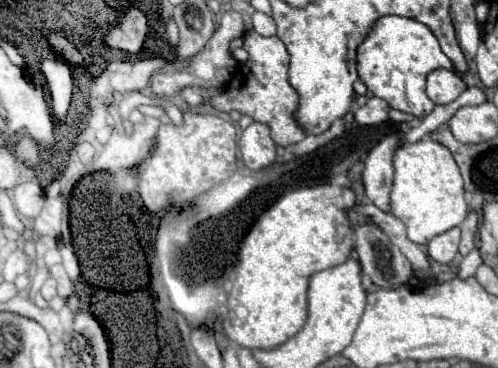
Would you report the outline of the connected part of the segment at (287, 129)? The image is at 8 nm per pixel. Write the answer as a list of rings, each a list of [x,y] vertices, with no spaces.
[[[247,31],[243,49],[249,53],[249,59],[239,65],[229,85],[209,99],[209,105],[225,113],[235,109],[243,115],[249,115],[253,121],[267,123],[271,127],[271,139],[281,147],[289,147],[303,141],[307,133],[299,129],[299,123],[293,117],[295,109],[299,107],[299,95],[289,83],[289,53],[283,41],[279,37],[261,37],[255,31]]]

